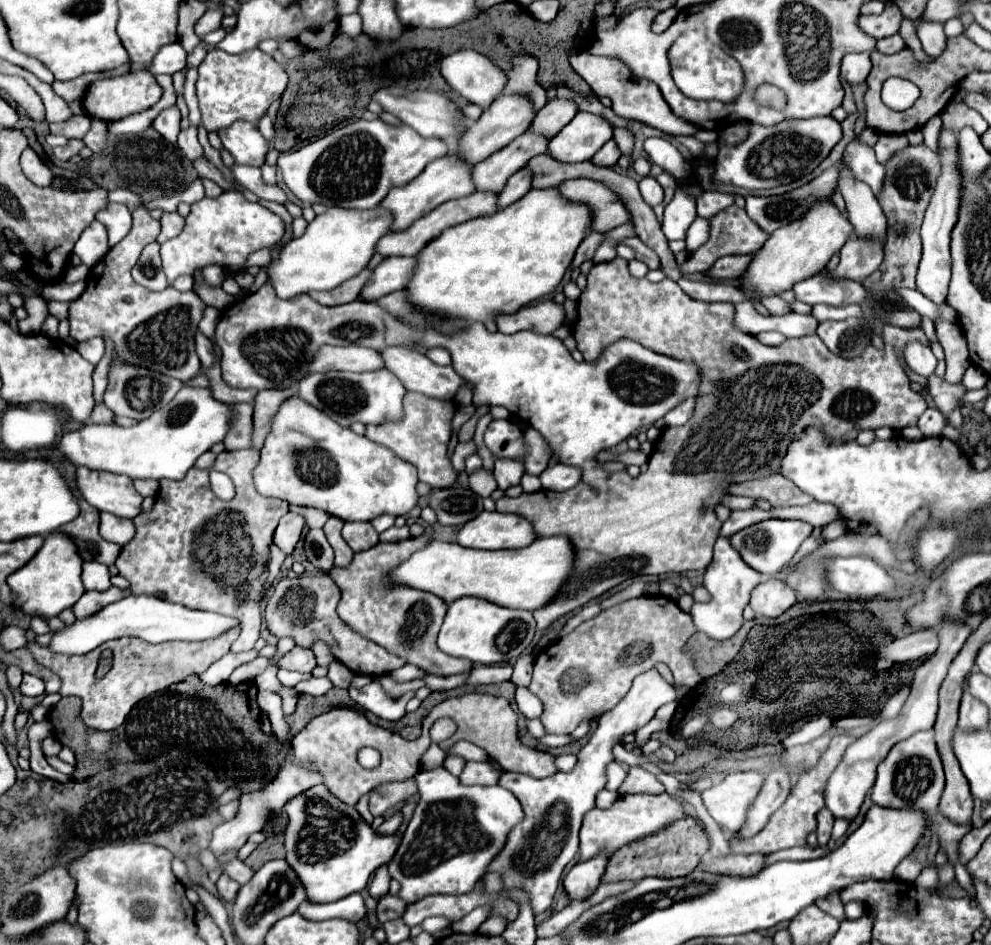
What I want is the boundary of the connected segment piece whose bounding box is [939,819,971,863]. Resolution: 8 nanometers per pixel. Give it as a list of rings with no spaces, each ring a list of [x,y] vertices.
[[[943,819],[939,823],[939,841],[941,841],[941,847],[947,851],[947,857],[951,863],[957,861],[957,843],[959,839],[971,829],[971,825],[955,825],[955,821],[947,821]]]

